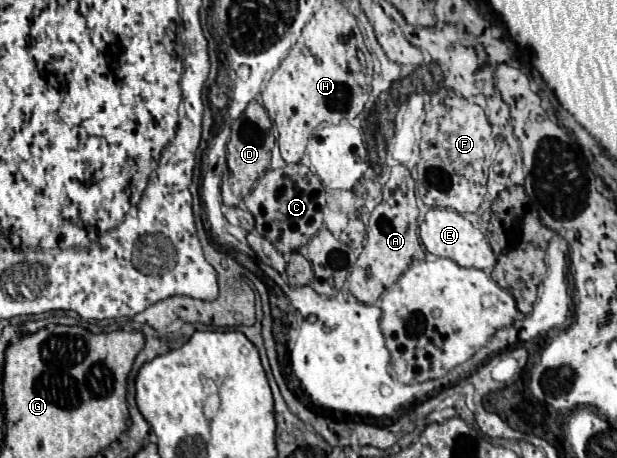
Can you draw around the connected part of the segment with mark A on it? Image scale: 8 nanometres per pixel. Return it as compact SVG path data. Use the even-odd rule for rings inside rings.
M396 166L390 182L384 186L384 200L370 214L366 226L366 244L352 268L348 286L350 292L366 304L374 304L386 288L390 288L398 276L414 262L424 258L424 250L418 240L418 206L414 196L414 180L404 166Z

